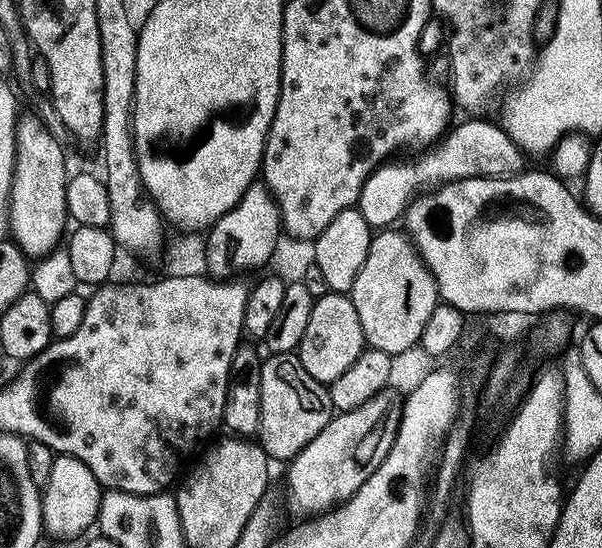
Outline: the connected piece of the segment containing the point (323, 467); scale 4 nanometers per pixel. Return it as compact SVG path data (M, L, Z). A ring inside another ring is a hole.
M382 389L363 405L334 414L332 421L291 460L289 467L289 503L301 517L316 517L346 503L379 469L383 457L395 441L401 420L402 396L393 389Z

